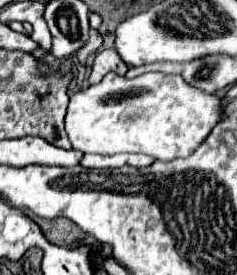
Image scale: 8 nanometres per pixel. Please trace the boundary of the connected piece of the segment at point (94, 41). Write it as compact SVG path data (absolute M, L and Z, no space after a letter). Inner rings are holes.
M91 28L89 30L89 39L85 43L85 45L77 52L77 58L79 62L85 66L86 65L86 59L87 57L94 52L94 50L97 50L102 45L102 37L101 34L99 34L99 30L95 30L95 28Z

